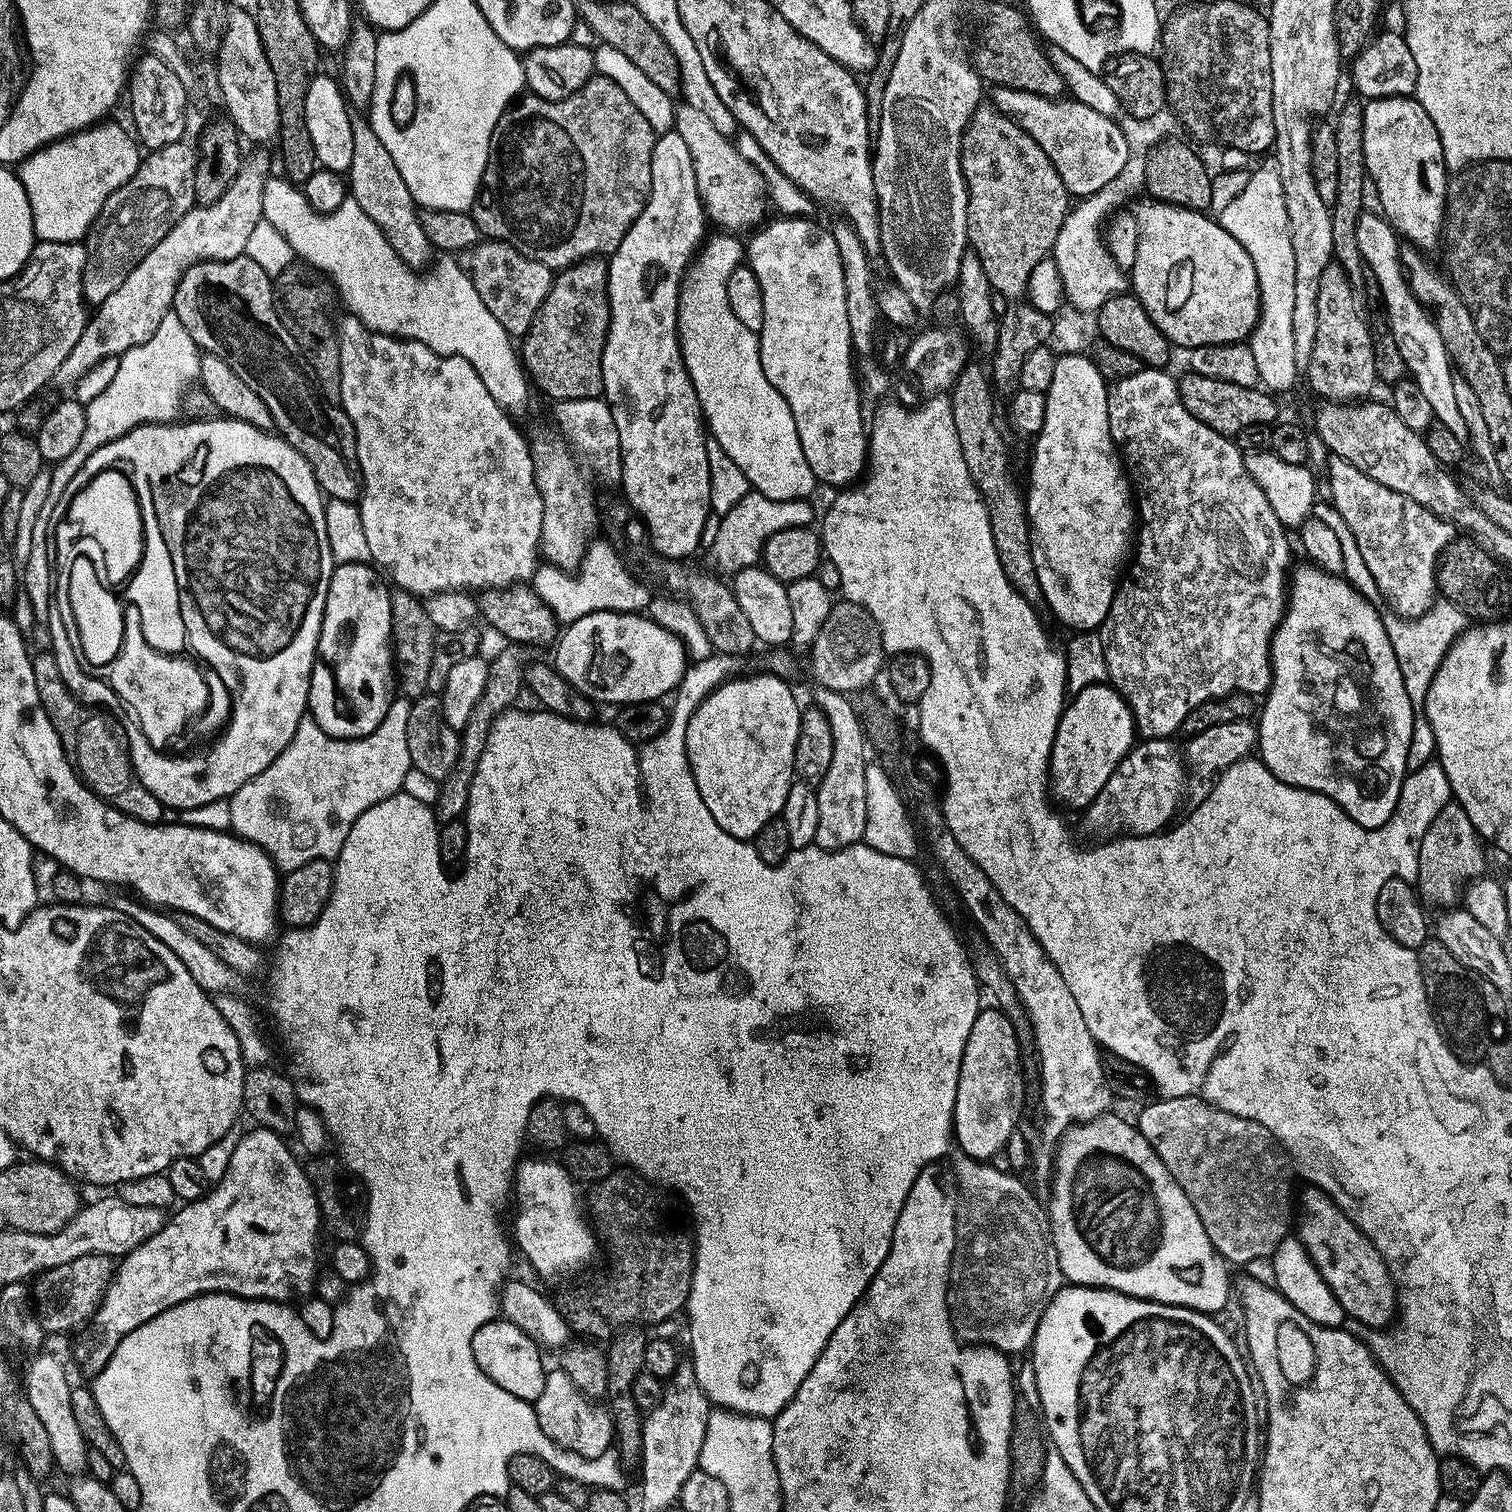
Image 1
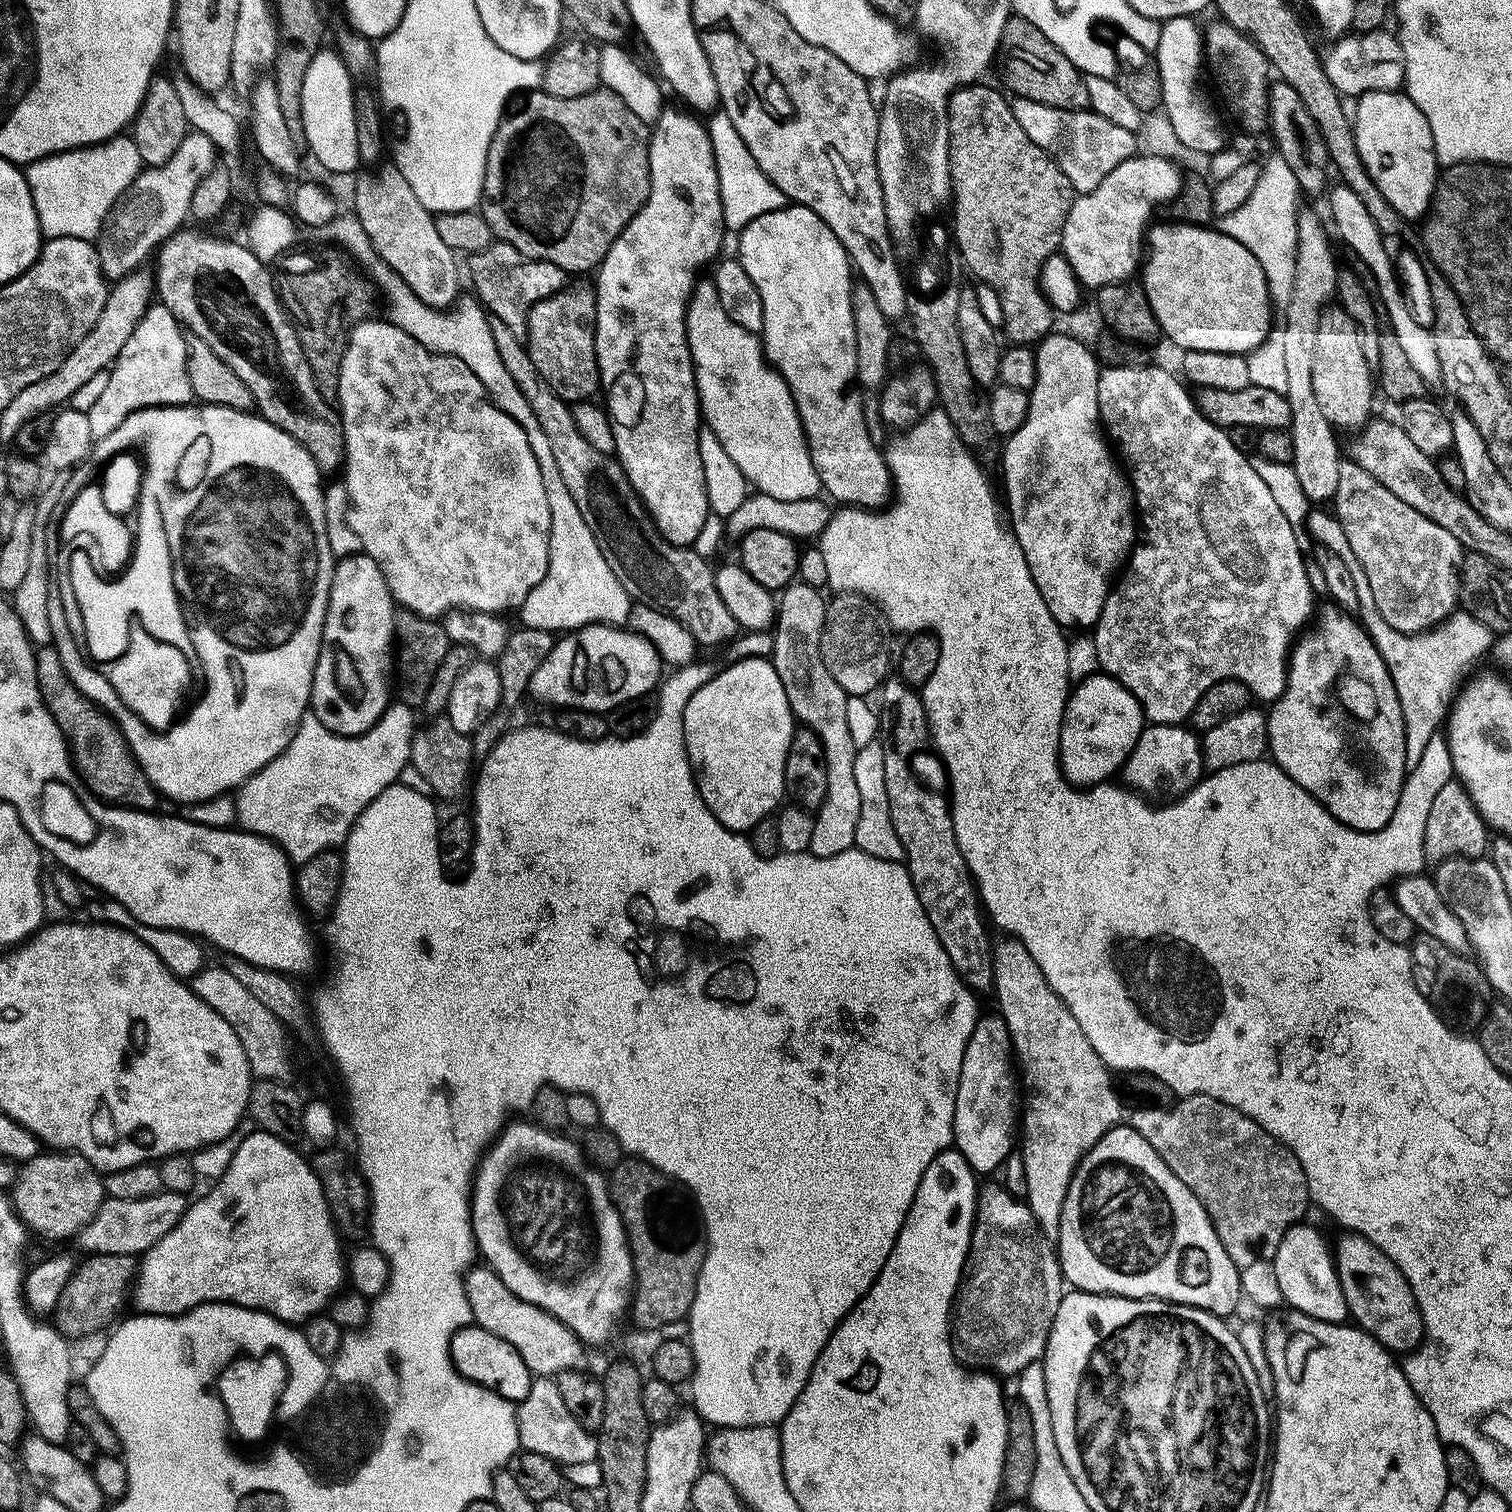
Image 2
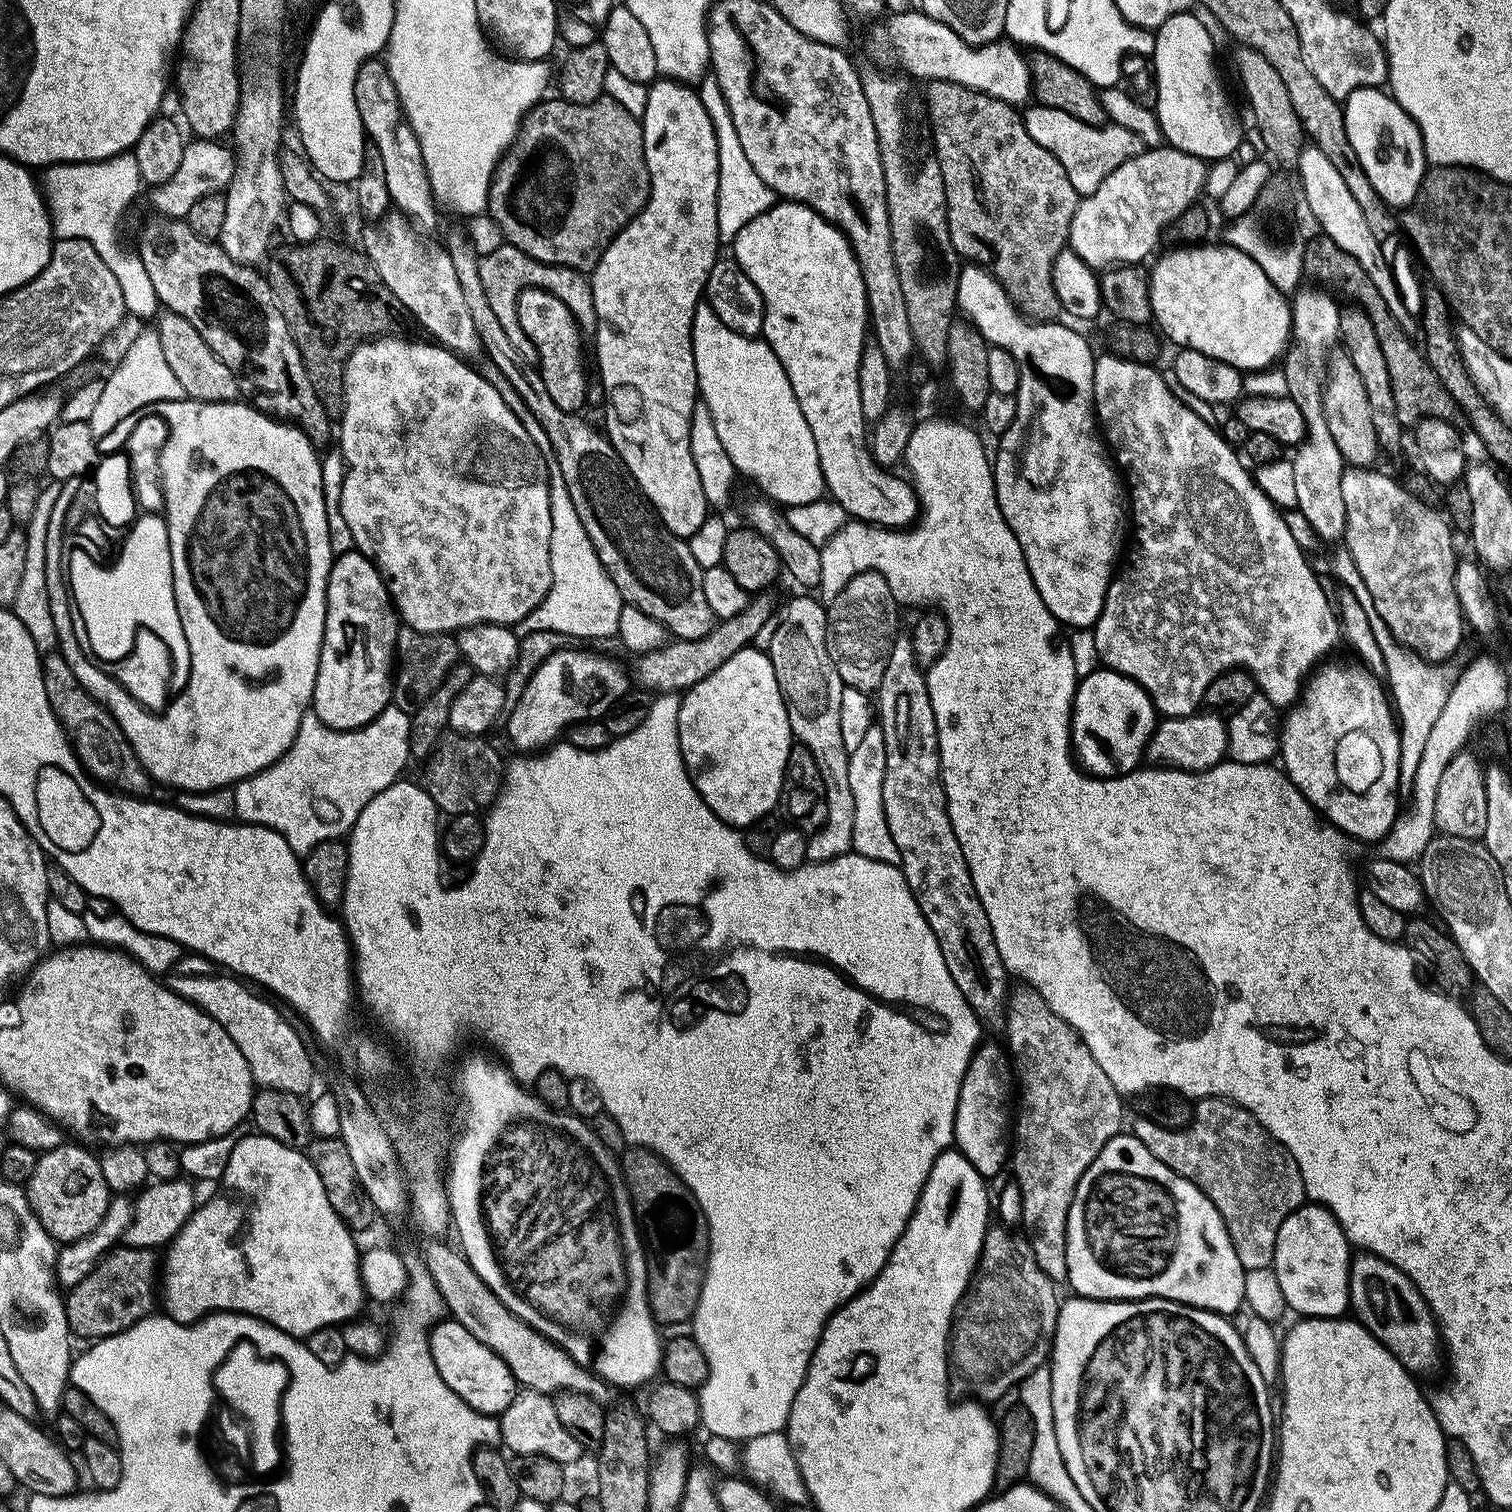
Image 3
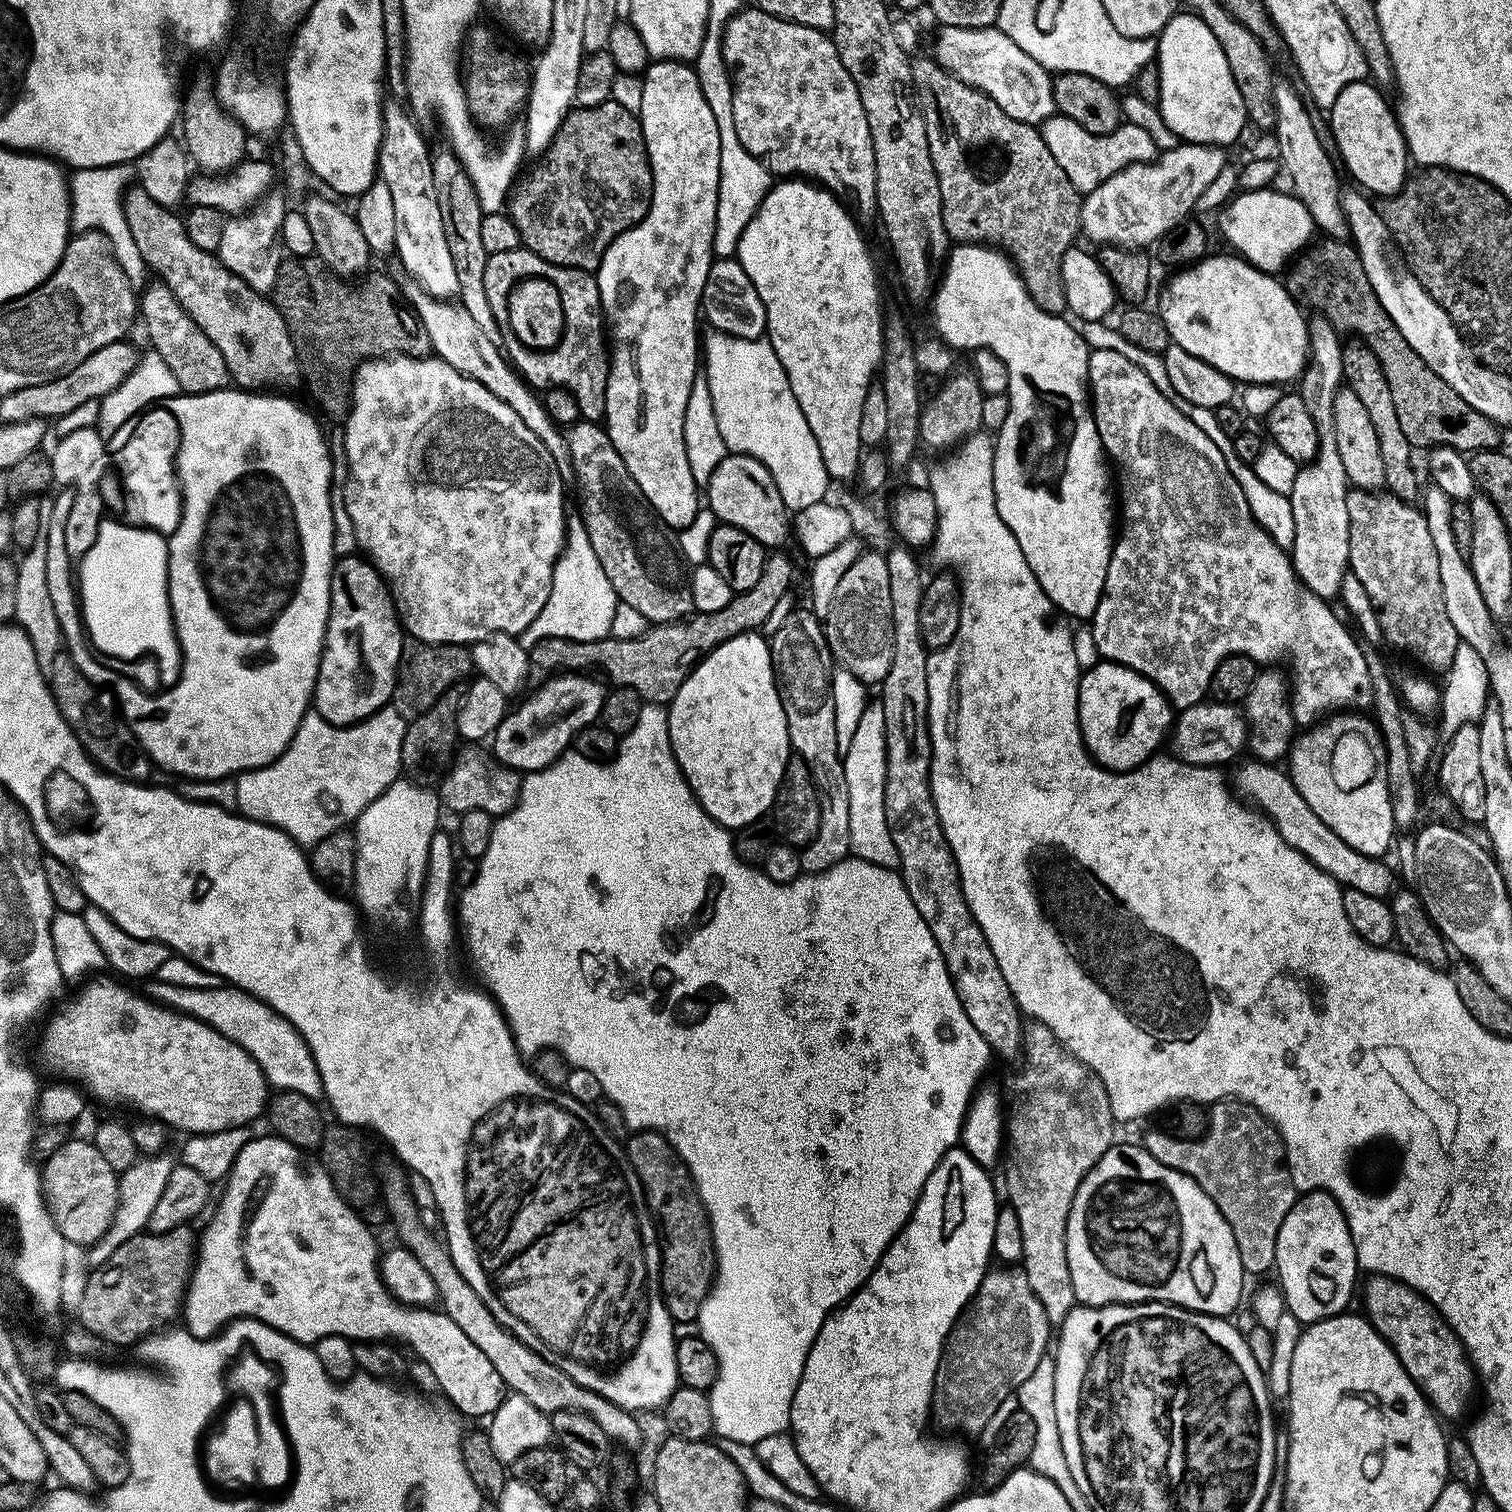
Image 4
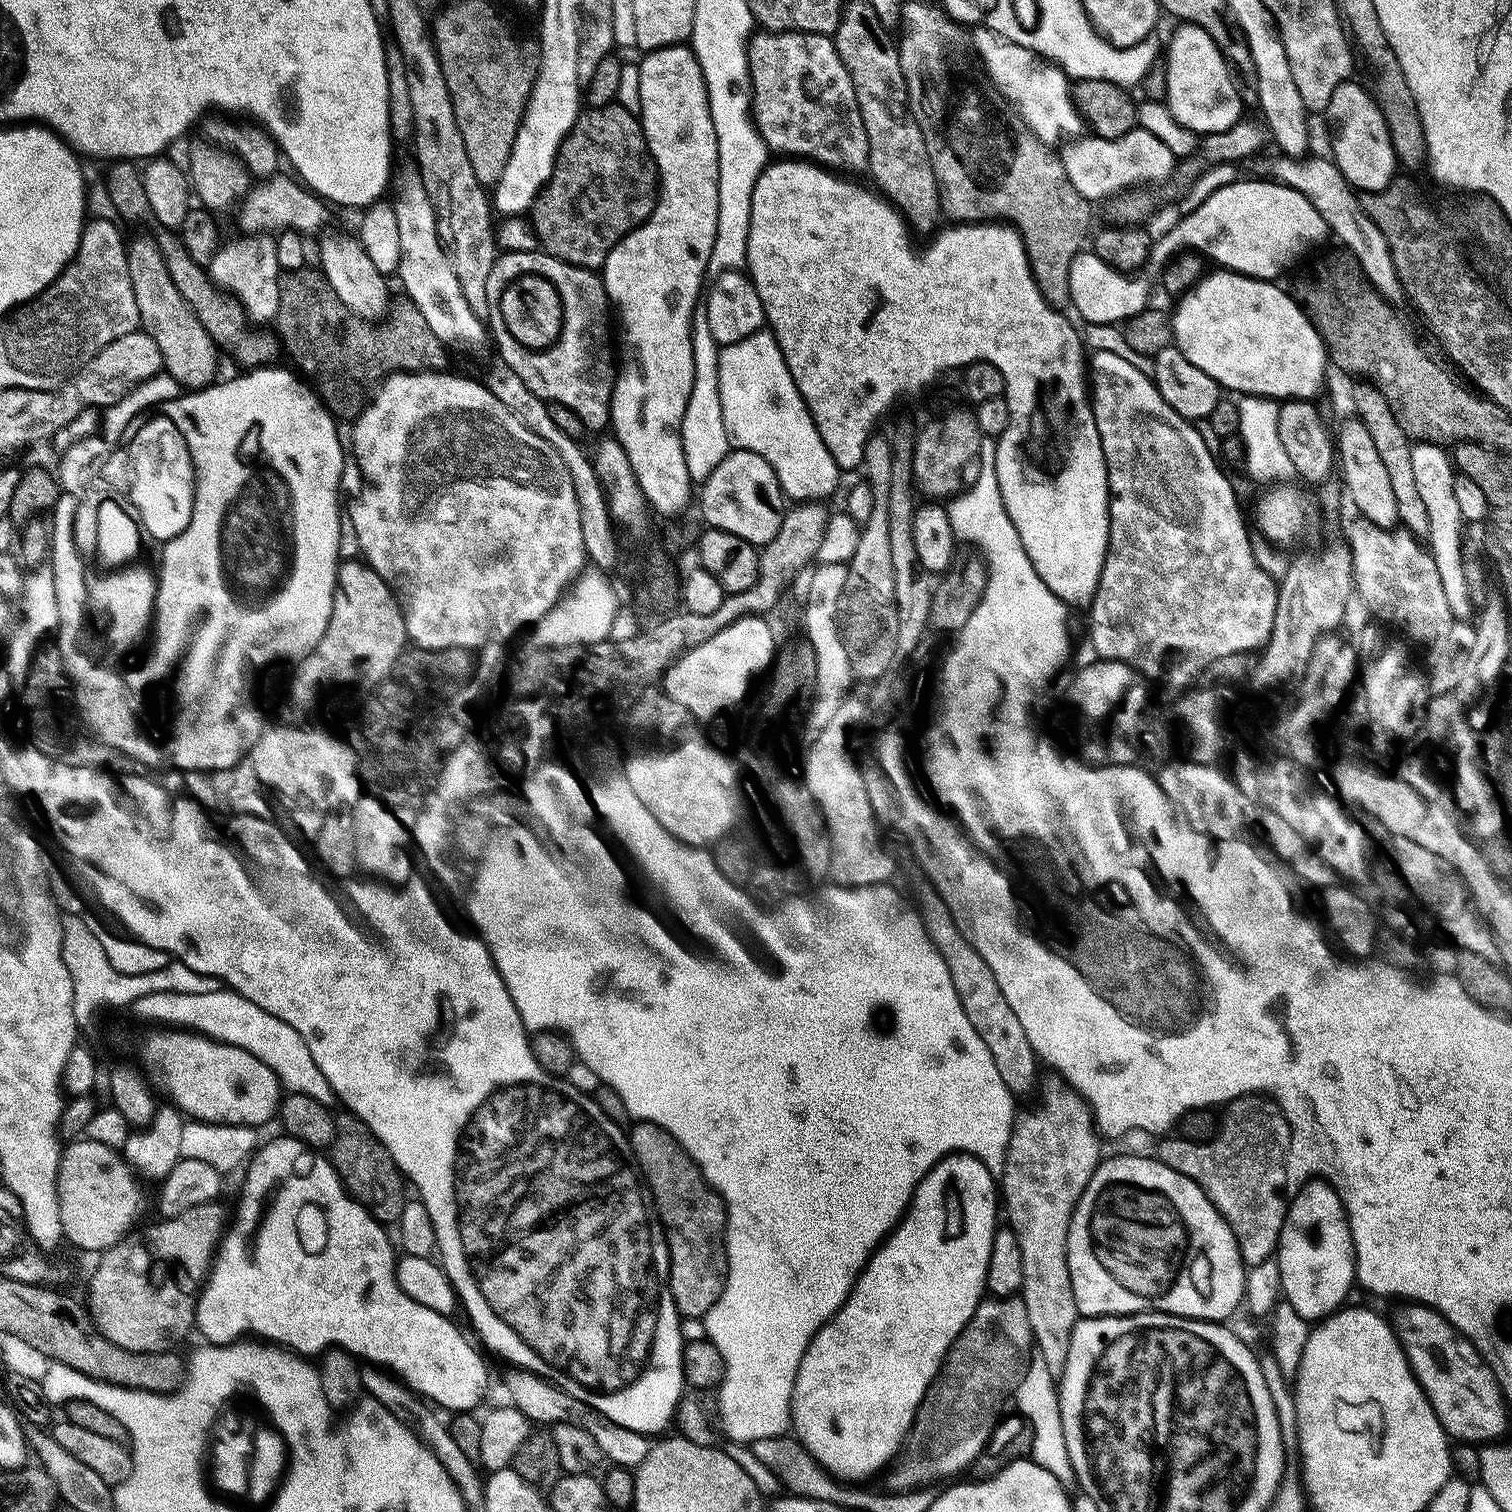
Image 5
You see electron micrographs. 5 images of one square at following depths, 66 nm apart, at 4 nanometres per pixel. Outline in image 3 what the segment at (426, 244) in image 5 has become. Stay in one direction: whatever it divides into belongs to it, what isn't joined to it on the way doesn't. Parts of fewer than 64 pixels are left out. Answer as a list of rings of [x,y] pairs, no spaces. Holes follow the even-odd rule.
[[[383,59],[369,60],[364,64],[359,71],[358,81],[355,82],[355,101],[358,103],[359,116],[363,120],[367,137],[380,149],[393,205],[423,231],[432,230],[438,224],[438,205],[430,186],[425,160],[422,158],[421,144],[412,128],[407,124],[402,125],[404,115],[399,100],[385,98],[386,79],[387,65]]]

